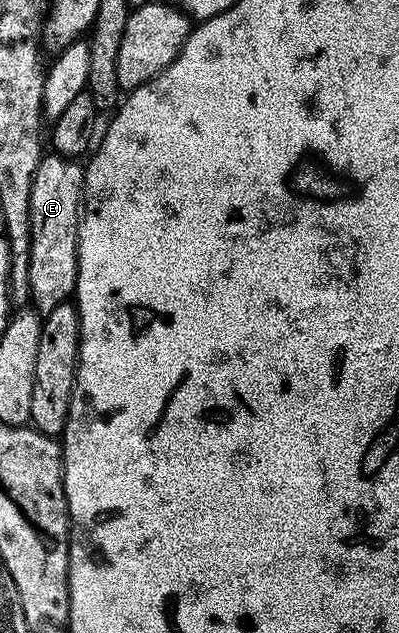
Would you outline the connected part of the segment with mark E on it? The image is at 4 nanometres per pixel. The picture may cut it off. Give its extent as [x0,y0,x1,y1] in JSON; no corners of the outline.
[28,153,84,316]

